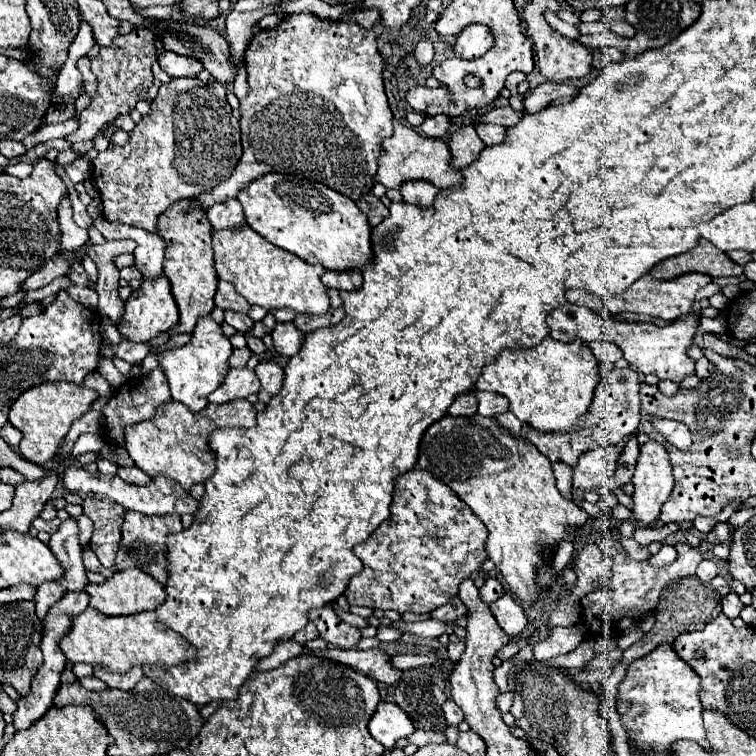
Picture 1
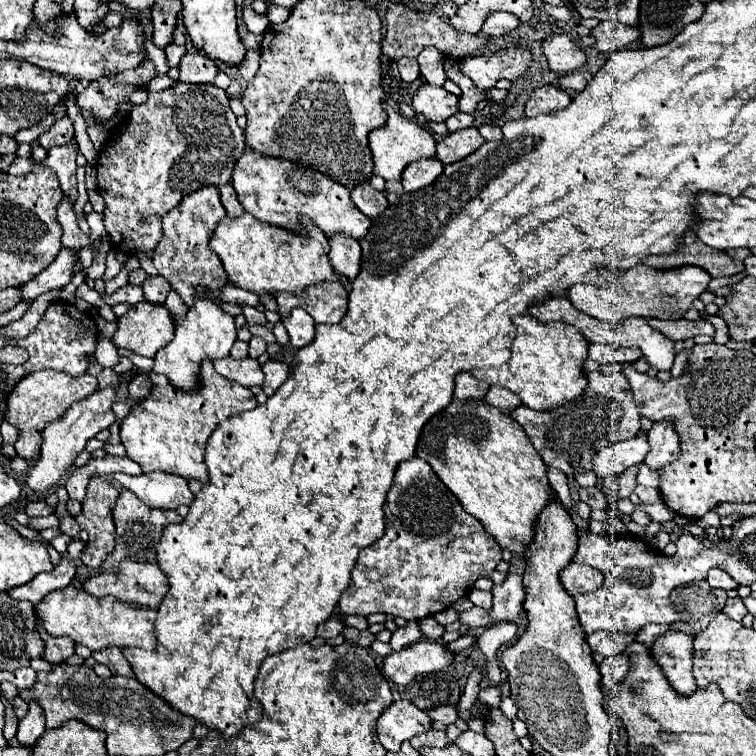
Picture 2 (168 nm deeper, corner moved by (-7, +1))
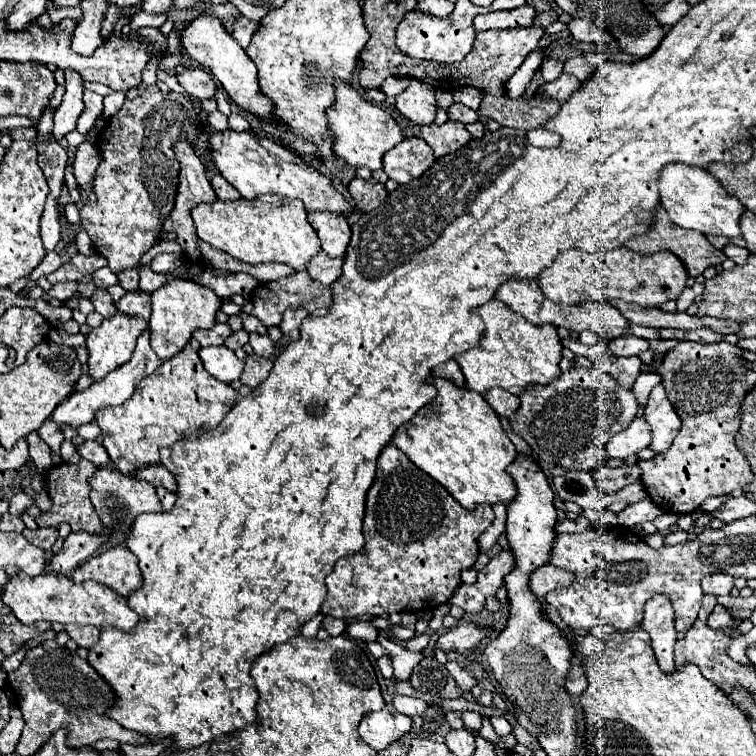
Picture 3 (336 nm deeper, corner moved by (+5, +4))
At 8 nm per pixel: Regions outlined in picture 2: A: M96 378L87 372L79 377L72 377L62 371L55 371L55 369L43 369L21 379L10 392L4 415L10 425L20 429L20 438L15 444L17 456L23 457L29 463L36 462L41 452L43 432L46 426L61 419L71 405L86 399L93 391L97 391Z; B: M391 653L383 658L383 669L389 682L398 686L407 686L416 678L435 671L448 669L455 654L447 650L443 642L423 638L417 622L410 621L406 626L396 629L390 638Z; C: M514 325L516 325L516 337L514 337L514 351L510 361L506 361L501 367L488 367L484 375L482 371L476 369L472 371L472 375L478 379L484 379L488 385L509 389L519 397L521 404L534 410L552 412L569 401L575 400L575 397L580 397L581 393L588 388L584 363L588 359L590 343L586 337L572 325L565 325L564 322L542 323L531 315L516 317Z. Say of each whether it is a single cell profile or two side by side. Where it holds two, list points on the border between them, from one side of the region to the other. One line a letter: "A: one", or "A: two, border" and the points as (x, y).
A: one
B: two, border (423, 638), (409, 643), (399, 650), (393, 650)
C: one

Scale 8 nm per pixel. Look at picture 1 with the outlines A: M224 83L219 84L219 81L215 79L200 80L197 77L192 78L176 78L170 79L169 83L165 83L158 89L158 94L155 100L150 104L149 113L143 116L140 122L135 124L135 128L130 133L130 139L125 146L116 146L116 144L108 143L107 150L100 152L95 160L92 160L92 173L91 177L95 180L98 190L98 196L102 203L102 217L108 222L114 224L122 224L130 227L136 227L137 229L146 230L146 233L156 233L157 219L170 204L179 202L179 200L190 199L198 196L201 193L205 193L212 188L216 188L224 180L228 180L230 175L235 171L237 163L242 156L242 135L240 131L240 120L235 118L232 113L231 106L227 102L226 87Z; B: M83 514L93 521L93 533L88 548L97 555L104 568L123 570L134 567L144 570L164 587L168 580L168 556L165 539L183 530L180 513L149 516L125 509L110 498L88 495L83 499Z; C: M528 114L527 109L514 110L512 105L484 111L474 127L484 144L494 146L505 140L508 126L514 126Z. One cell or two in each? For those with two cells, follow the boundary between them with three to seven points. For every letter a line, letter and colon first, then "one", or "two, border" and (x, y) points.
A: one
B: two, border (126, 509), (121, 518), (120, 539), (114, 558), (115, 568)
C: two, border (475, 124), (491, 122), (498, 123), (506, 128)

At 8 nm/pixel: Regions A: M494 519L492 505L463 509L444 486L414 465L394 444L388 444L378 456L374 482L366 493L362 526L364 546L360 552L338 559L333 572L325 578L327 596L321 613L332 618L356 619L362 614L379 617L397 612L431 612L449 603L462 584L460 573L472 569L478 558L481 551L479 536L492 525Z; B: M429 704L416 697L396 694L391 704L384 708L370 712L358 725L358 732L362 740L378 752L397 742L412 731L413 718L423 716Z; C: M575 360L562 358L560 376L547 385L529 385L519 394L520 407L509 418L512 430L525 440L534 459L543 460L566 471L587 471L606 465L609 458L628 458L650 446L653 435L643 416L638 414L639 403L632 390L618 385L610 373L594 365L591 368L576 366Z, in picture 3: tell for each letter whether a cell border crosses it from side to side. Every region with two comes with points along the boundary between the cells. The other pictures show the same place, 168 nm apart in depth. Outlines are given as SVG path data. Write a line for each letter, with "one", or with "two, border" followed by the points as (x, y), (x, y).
A: one
B: two, border (391, 703), (398, 711), (412, 718)
C: two, border (635, 415), (625, 428), (616, 433), (607, 442), (605, 448), (609, 457)

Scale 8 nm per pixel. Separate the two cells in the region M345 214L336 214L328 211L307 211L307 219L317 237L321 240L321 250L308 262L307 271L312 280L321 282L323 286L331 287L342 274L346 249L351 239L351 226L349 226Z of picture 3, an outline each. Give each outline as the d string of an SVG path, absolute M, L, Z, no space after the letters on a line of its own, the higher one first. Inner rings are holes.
M307 211L308 222L321 240L321 250L324 250L328 257L345 257L351 239L351 226L346 218L345 214Z
M319 250L318 254L315 254L308 262L305 271L307 271L312 280L321 282L323 286L331 287L331 284L341 276L343 263L344 257L331 258L328 257L328 254L325 254L324 250Z

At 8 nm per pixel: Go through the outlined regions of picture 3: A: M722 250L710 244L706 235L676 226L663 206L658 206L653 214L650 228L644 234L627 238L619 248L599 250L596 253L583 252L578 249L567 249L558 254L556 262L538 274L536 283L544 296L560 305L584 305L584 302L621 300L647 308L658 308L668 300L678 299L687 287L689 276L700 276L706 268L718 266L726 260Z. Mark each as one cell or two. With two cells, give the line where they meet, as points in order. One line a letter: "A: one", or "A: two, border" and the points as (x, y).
A: two, border (623, 245), (636, 252), (647, 254), (668, 249), (683, 263), (689, 275)

